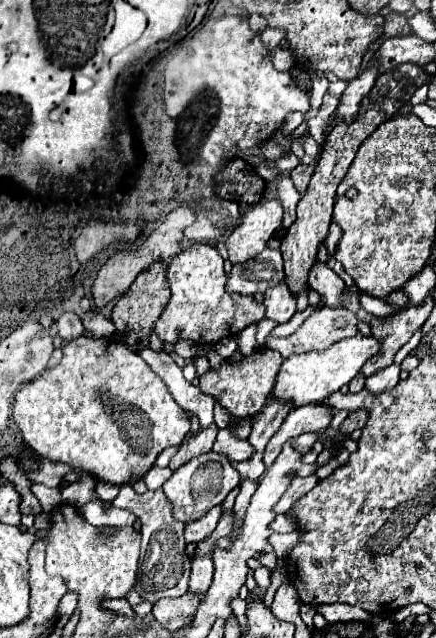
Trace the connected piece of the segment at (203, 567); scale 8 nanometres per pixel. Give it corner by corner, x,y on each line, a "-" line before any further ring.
207,555
203,559
199,559
199,557
193,559
191,561
191,577
189,577
189,593
203,597
211,585
211,577
213,577
211,555

